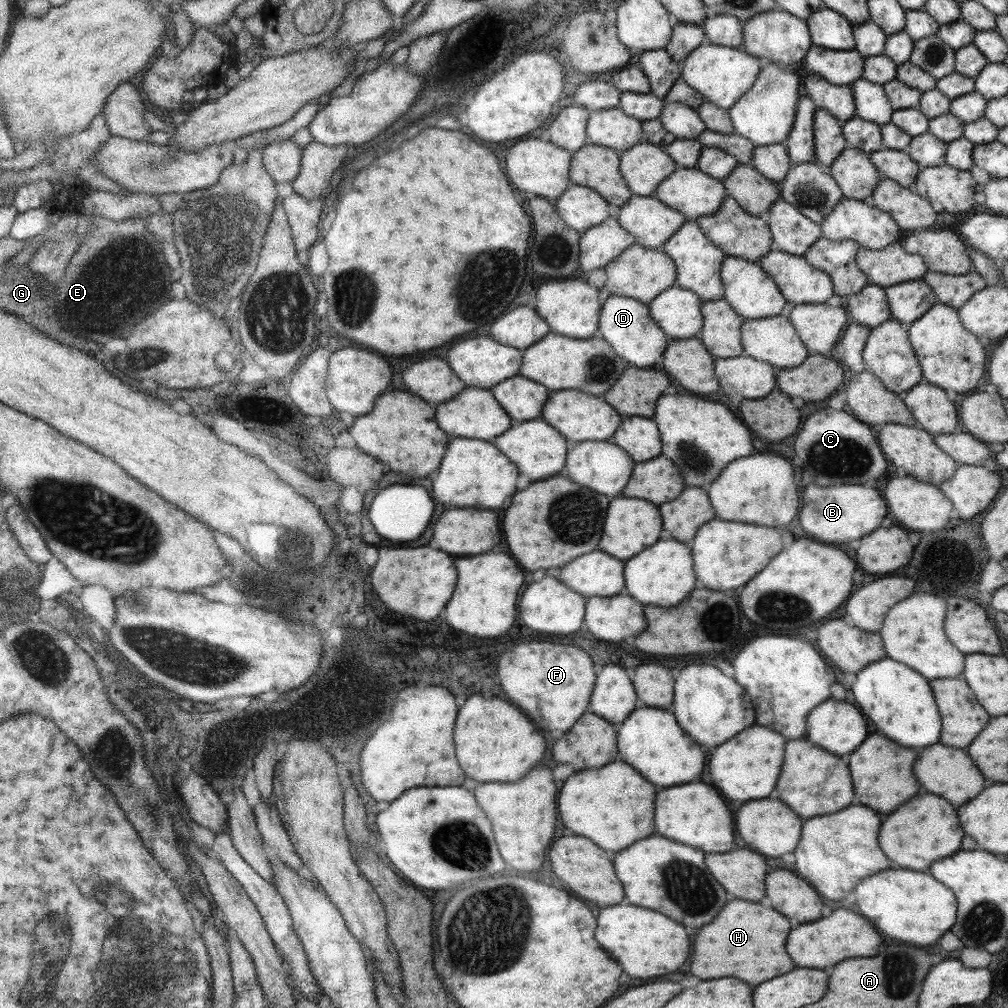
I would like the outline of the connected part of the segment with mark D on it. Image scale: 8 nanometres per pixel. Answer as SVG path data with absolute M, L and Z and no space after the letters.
M609 294L599 312L597 322L597 336L603 339L616 353L633 366L645 368L661 361L663 350L667 348L670 338L657 326L653 317L649 315L646 304L627 298Z

